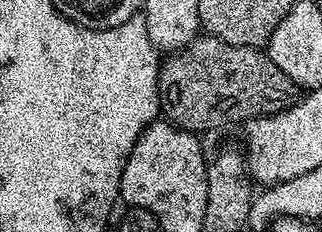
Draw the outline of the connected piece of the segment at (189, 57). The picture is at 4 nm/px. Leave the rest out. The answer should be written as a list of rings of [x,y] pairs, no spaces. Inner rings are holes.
[[[201,34],[167,57],[160,66],[160,110],[163,119],[188,132],[216,132],[227,124],[243,125],[265,114],[285,111],[297,99],[298,89],[269,58],[267,51],[250,46],[230,46],[216,36]]]

